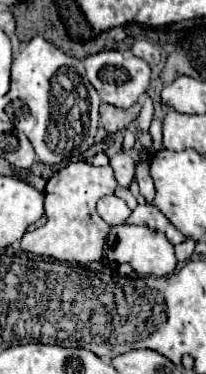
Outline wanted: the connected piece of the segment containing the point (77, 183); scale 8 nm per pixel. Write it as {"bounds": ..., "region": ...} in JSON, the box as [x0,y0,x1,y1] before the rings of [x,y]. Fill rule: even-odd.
{"bounds":[21,161,117,263],"region":[[[85,161],[69,163],[57,171],[45,185],[45,215],[47,223],[35,231],[27,231],[21,239],[21,247],[33,255],[45,255],[59,261],[73,263],[93,263],[103,257],[103,243],[107,231],[111,229],[95,211],[95,203],[111,195],[117,189],[115,175],[111,167],[93,167]]]}

